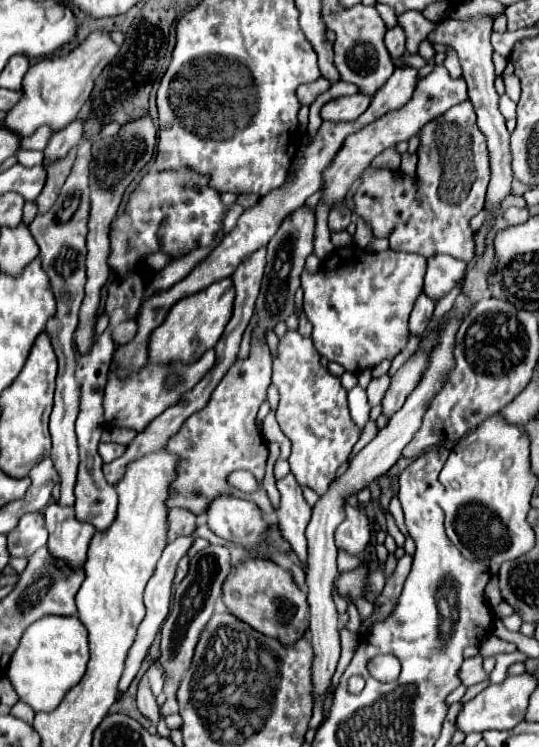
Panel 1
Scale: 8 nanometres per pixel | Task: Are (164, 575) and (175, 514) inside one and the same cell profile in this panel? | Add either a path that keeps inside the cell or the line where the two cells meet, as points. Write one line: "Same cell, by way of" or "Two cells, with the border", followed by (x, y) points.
Two cells, with the border (167, 543), (171, 543), (172, 541), (174, 541), (174, 539), (177, 539), (181, 536), (194, 535)

